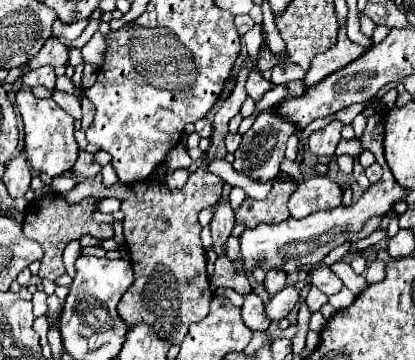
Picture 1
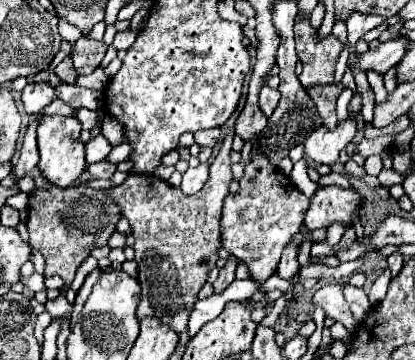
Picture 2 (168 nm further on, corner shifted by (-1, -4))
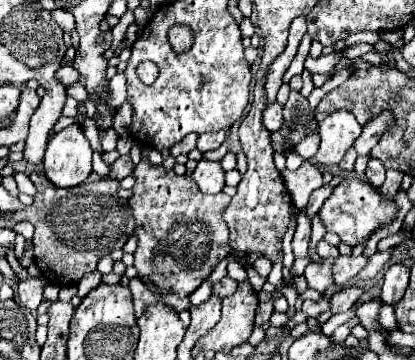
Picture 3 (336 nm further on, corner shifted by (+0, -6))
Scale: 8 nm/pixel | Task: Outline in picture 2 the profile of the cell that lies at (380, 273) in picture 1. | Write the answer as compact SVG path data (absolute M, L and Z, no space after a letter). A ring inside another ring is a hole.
M387 267L371 286L368 298L373 305L381 302L386 296L390 282L391 272Z

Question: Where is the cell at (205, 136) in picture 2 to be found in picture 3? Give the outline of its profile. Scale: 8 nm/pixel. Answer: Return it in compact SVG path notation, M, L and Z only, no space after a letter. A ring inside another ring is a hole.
M216 132L216 134L200 134L198 136L198 150L200 152L208 152L208 150L216 150L222 142L226 140L226 132Z

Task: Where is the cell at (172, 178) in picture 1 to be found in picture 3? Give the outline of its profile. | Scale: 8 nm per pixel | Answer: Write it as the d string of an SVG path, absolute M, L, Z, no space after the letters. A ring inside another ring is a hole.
M200 160L196 170L194 170L194 180L204 194L218 194L224 188L224 170L220 162L212 160Z

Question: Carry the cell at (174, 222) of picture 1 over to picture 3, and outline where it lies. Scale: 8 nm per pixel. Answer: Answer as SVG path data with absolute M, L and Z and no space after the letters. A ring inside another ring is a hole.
M144 158L136 166L134 176L134 196L128 200L136 218L138 238L134 266L140 272L142 282L172 288L178 296L190 296L212 274L214 266L232 252L228 246L228 228L222 220L230 196L224 192L206 196L191 176L177 175L174 170L166 170L162 164L154 166Z

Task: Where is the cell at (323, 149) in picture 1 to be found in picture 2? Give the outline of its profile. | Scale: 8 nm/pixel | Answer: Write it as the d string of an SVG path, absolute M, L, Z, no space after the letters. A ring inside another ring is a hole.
M349 118L345 122L339 122L335 130L327 130L325 126L321 126L305 138L303 142L305 154L317 164L333 164L337 162L339 152L351 142L355 132L357 132L357 122Z

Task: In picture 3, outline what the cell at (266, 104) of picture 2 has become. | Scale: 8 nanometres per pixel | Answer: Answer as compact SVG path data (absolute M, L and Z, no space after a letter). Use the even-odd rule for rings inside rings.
M276 102L276 104L270 104L266 110L264 110L264 126L268 128L268 132L278 132L284 124L284 118L282 118L282 106Z

